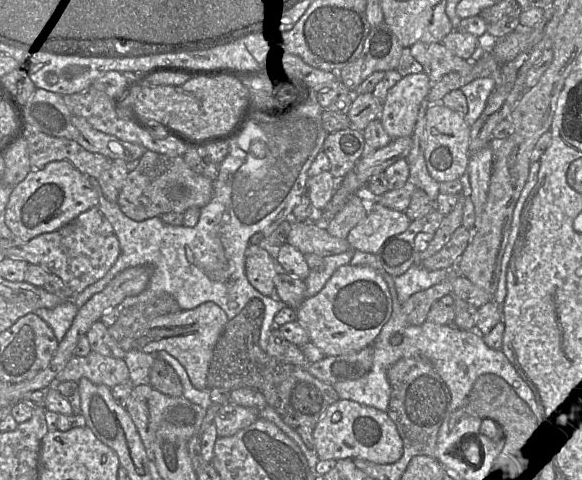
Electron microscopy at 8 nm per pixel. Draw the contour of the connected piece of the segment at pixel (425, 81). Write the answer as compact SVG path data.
M421 72L402 77L401 80L388 91L386 100L382 104L379 119L383 128L392 139L412 136L420 107L427 99L432 84L428 75L425 72Z

